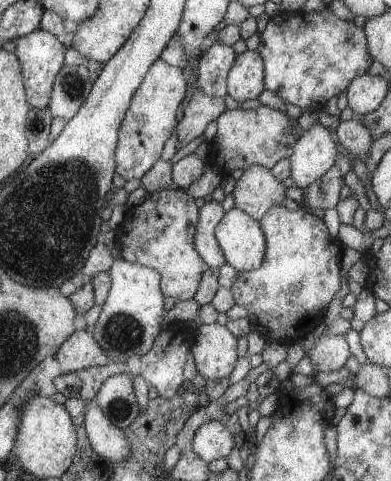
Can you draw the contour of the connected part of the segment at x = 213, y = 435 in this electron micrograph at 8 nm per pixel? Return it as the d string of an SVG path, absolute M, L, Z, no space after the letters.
M211 420L201 425L193 438L192 448L210 465L215 460L227 460L229 453L233 451L233 429L226 426L224 423Z

